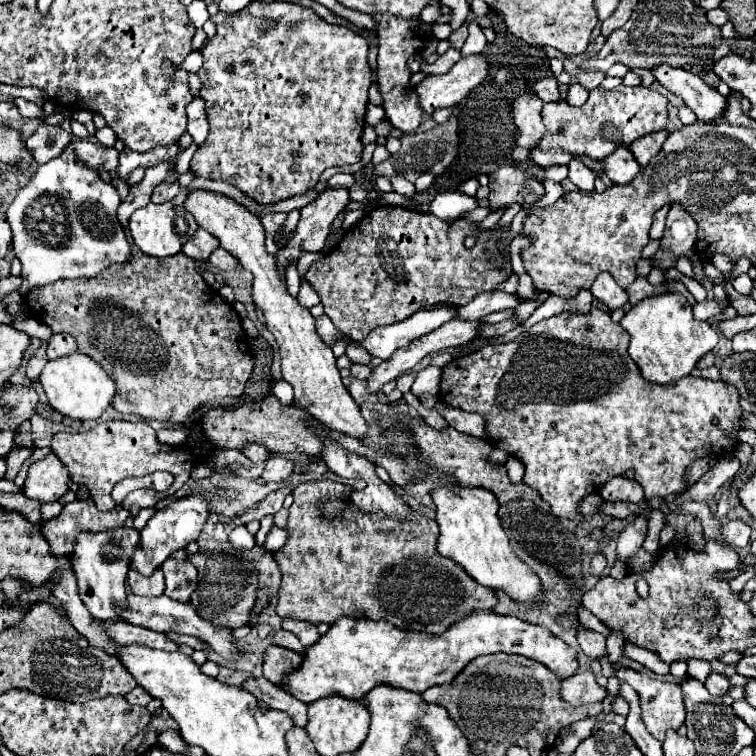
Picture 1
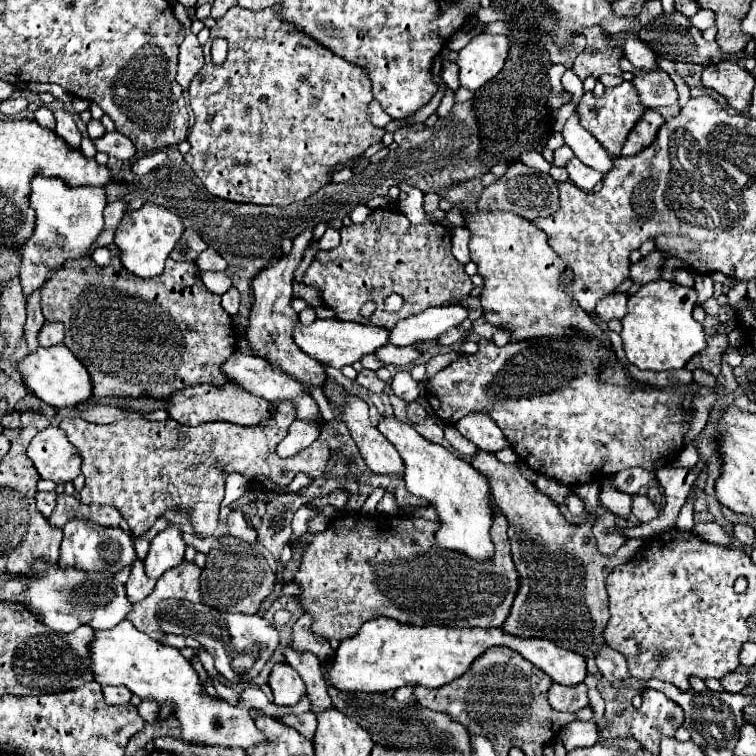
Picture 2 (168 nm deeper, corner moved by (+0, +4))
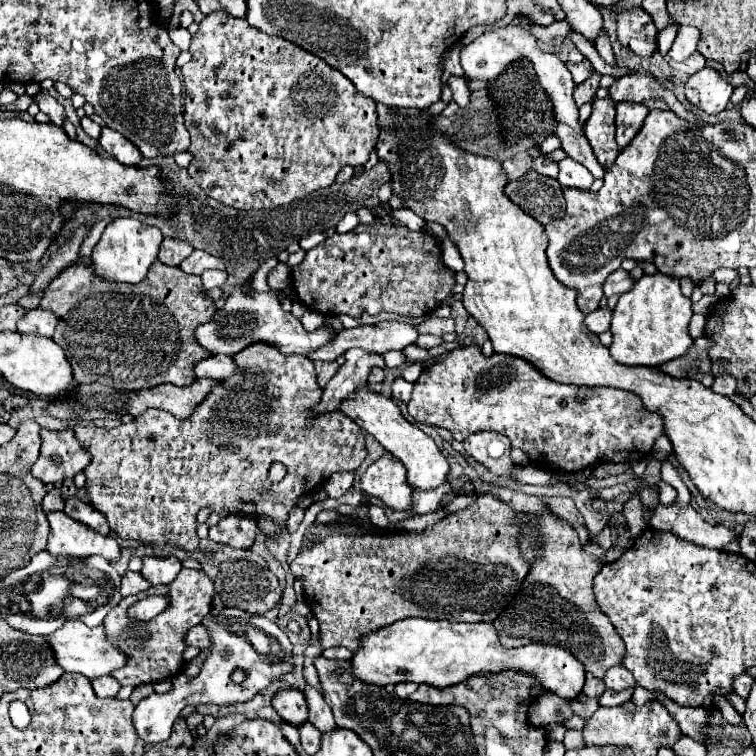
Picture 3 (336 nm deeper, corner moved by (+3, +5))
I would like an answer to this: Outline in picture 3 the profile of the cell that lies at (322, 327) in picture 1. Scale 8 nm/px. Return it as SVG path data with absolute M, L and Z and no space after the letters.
M235 288L227 296L227 302L223 304L223 308L217 310L217 316L213 318L213 322L197 328L197 340L203 348L209 348L211 354L227 354L227 356L237 354L239 350L243 350L245 346L249 346L253 342L269 342L285 354L293 352L293 354L307 356L307 354L319 350L321 346L333 344L337 334L339 332L333 326L329 326L327 322L321 328L307 332L303 328L303 324L291 312L285 312L281 308L277 296L265 294L265 292L249 294L239 288Z

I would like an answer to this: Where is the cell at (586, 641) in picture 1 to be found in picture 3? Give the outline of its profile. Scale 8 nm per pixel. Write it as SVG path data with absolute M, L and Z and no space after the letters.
M621 664L617 666L611 666L607 672L605 672L605 678L603 678L605 686L611 688L611 690L621 690L621 688L629 688L629 686L637 686L635 680L633 680L633 674L629 674L627 668L623 668Z

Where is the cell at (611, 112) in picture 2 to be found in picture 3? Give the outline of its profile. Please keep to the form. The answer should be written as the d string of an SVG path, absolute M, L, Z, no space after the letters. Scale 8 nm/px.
M595 98L591 118L585 122L585 136L601 166L611 168L619 154L615 142L615 102L611 98Z

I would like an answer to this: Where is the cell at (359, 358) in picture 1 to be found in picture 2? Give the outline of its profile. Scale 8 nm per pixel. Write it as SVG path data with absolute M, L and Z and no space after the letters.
M384 345L384 349L378 349L376 355L378 355L378 359L384 361L386 365L404 367L404 365L414 363L422 353L420 353L420 349L416 349L416 345L410 345L410 347L392 347L392 345Z

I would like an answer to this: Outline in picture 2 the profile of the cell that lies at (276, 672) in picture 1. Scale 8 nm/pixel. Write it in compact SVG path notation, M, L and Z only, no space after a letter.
M288 663L272 667L268 685L274 693L274 703L278 707L294 707L306 695L302 677Z

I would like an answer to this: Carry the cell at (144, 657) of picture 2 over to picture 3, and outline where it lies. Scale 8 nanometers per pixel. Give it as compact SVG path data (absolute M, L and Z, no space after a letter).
M67 620L63 624L61 630L53 632L49 638L49 644L57 656L57 664L61 664L61 668L65 668L65 672L73 672L73 674L81 674L89 680L95 680L99 676L109 676L115 670L123 668L129 660L129 656L125 652L121 652L115 644L111 644L111 640L105 636L105 628L97 626L97 628L87 628L81 620Z

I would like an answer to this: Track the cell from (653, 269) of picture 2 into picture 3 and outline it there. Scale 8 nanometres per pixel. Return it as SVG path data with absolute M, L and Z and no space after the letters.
M619 268L617 272L613 272L613 274L605 280L605 288L603 288L603 292L605 292L605 296L609 298L609 296L613 296L613 294L629 292L633 286L635 286L633 276L631 276L627 270Z

